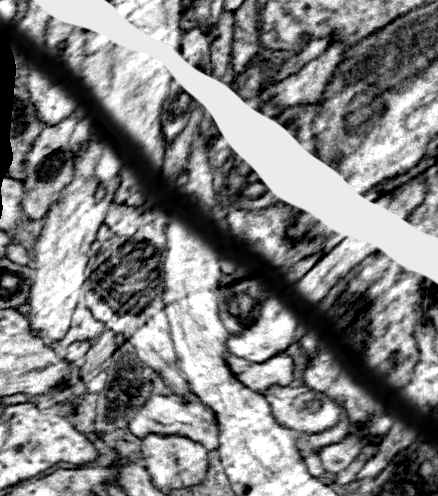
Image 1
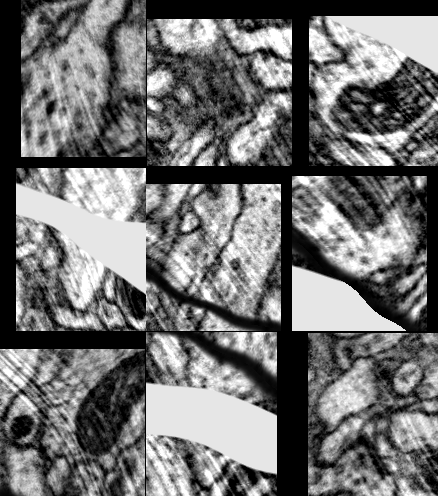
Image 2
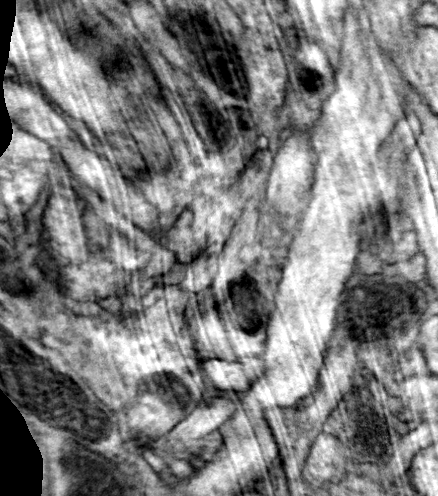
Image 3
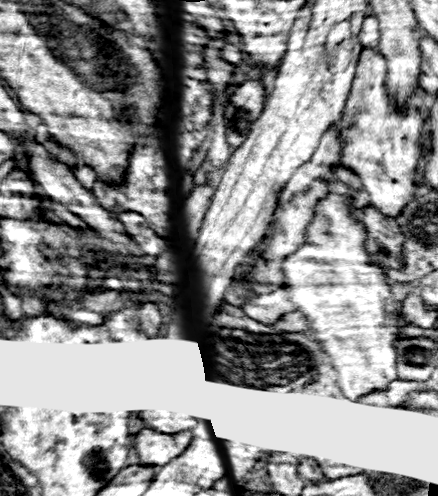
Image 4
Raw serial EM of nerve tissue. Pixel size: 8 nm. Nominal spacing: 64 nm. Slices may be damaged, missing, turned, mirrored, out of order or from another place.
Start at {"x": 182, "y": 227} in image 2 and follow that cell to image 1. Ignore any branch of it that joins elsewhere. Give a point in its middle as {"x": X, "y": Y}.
{"x": 58, "y": 29}

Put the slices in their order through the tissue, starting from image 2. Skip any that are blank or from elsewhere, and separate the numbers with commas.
2, 3, 4, 1

